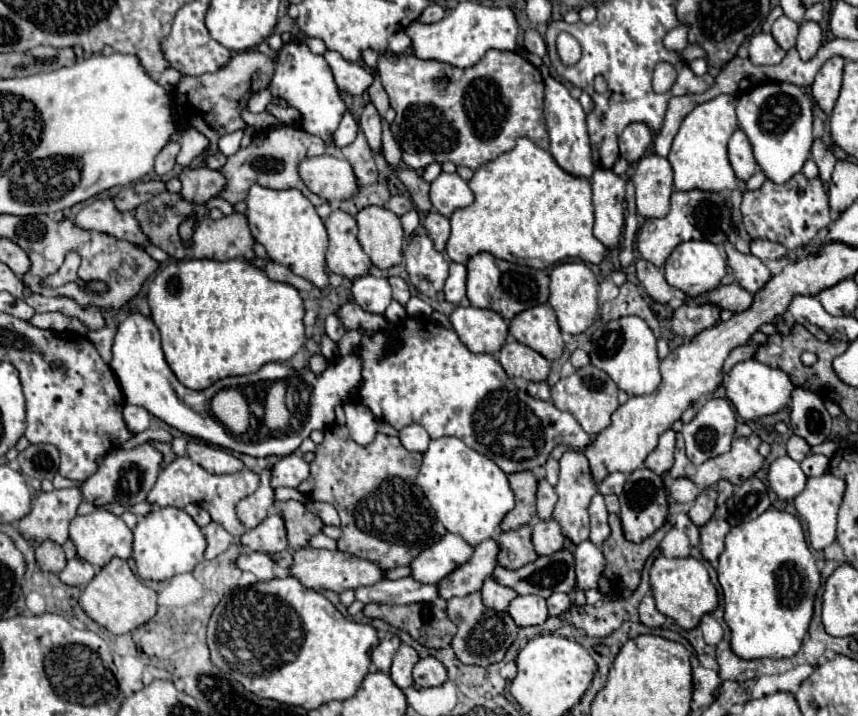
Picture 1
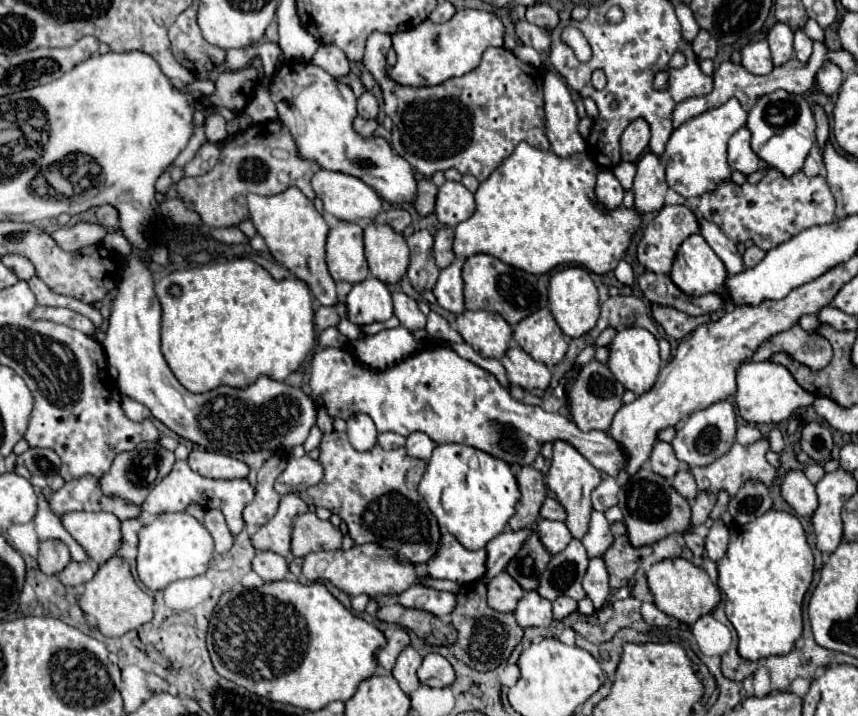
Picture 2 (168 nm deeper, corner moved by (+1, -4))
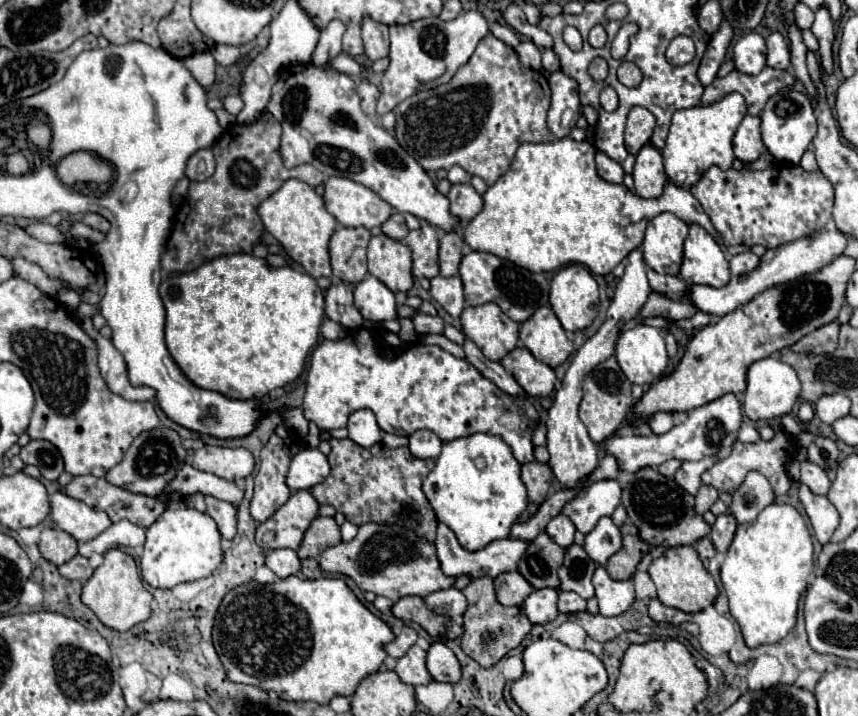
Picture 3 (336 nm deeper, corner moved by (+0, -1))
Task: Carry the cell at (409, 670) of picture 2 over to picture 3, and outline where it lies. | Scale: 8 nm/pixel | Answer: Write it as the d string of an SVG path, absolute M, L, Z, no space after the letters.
M411 646L409 652L397 660L397 666L395 666L397 676L405 684L411 684L411 686L431 682L431 676L429 676L429 672L425 668L425 656L427 654L419 646Z

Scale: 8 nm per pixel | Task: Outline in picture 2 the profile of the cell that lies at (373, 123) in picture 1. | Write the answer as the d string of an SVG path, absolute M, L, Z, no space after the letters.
M364 91L358 99L358 115L366 119L374 119L378 115L378 101L370 91Z

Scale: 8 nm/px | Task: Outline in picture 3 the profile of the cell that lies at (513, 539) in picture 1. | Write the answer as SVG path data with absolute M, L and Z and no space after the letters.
M541 532L533 542L529 542L517 570L533 588L557 588L557 568L561 566L563 554L565 550Z

